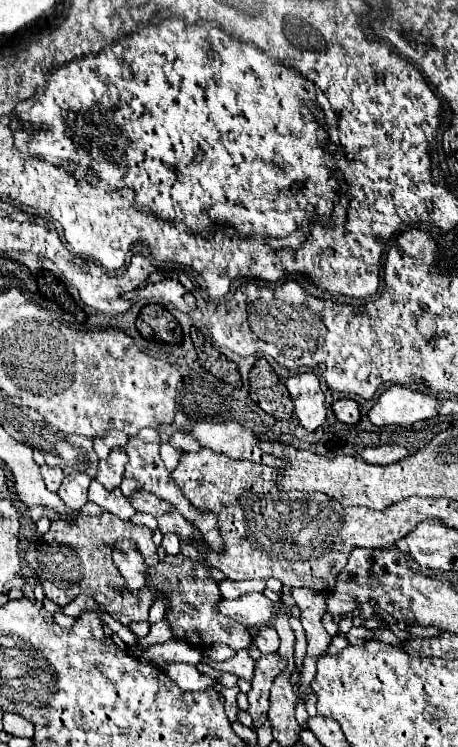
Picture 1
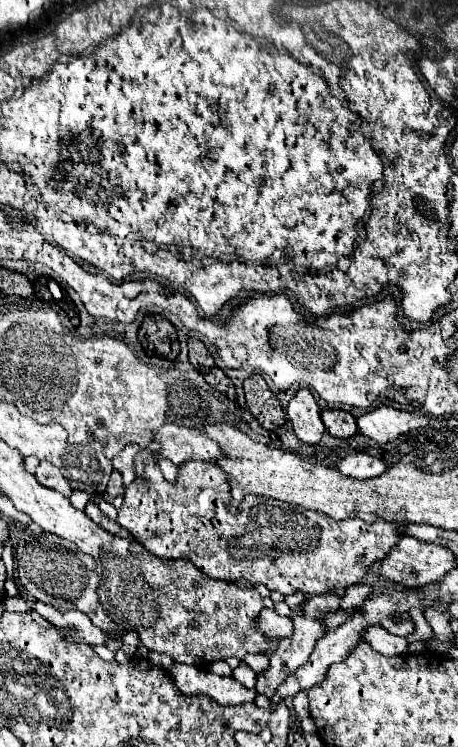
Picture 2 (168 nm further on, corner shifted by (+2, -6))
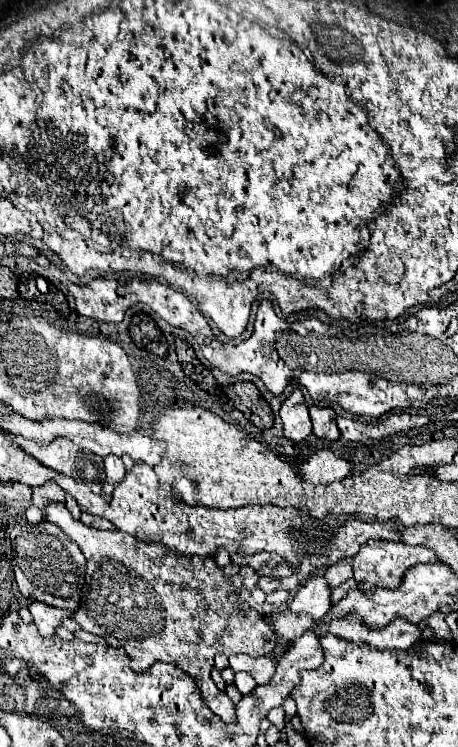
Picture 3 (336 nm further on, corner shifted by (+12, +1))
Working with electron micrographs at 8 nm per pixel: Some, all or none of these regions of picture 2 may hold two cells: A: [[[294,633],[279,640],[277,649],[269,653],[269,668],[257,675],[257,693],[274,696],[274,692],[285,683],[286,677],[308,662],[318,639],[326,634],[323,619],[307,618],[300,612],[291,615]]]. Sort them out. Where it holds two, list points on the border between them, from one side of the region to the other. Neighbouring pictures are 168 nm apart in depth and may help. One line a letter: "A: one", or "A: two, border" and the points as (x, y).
A: one

